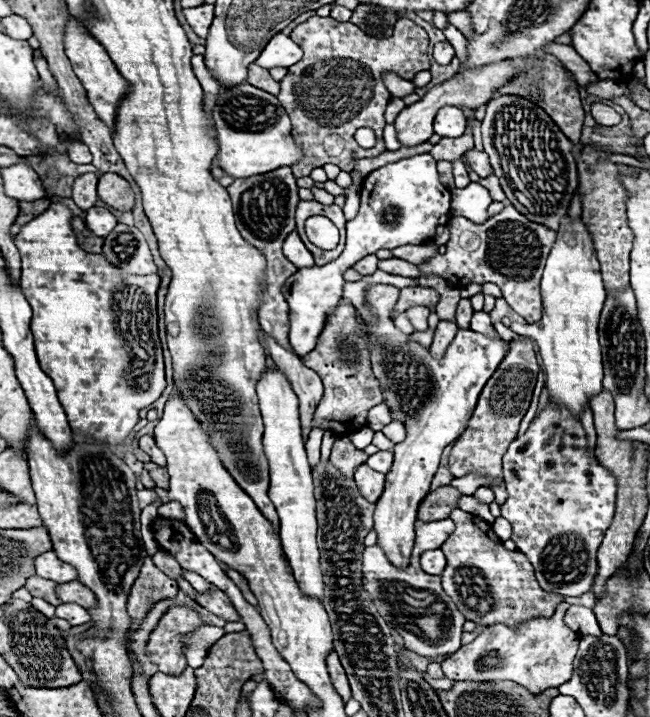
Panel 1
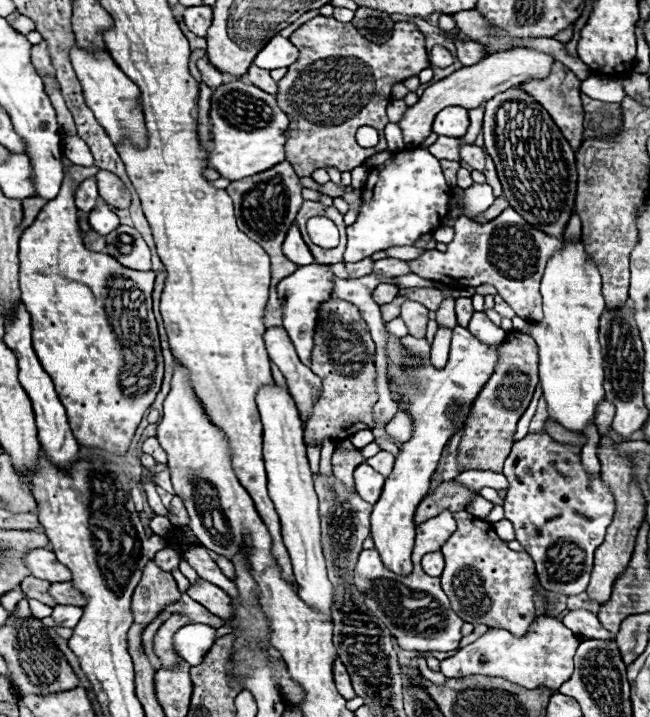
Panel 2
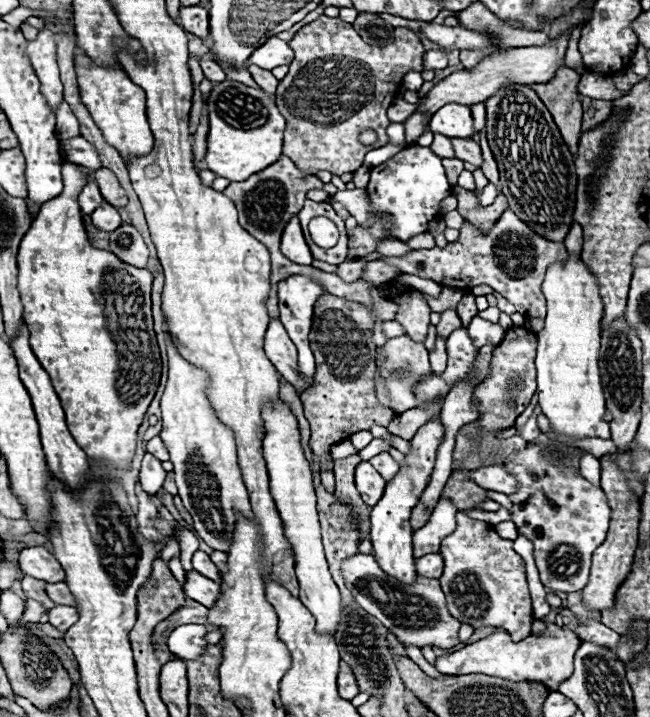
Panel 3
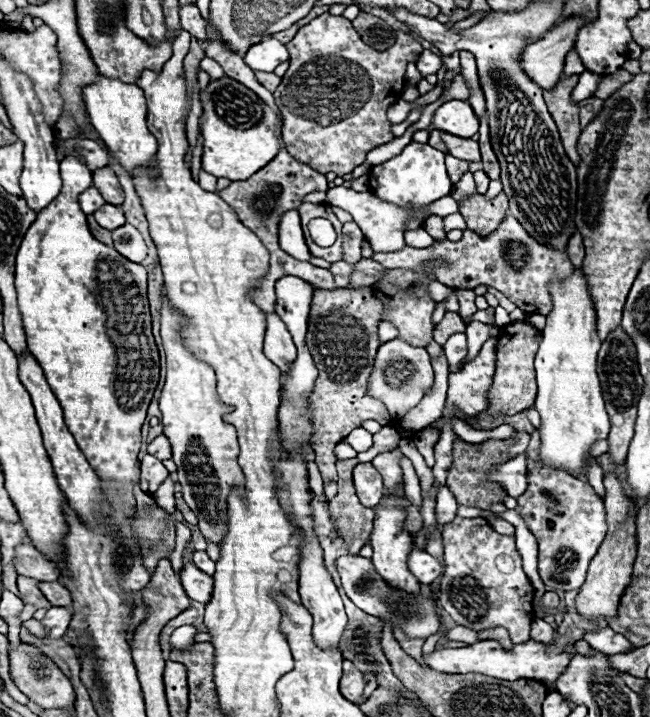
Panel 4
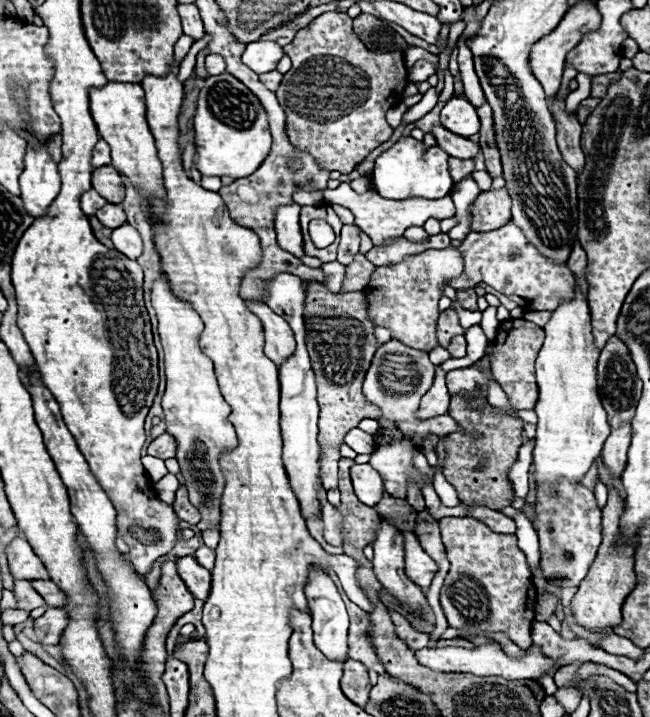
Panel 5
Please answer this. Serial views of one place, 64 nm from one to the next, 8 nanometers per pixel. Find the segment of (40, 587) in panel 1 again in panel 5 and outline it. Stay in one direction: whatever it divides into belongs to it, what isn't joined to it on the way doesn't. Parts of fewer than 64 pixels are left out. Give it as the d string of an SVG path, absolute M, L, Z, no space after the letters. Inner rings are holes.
M16 580L14 582L14 598L16 598L16 604L20 610L34 610L38 606L44 606L44 600L42 596L30 586L30 580Z

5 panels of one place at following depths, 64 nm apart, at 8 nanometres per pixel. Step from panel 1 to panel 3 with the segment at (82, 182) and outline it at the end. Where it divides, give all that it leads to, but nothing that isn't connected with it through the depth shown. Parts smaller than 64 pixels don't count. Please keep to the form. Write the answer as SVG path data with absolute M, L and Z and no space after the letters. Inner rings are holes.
M90 180L90 182L82 188L82 192L80 192L80 196L78 196L78 204L80 204L82 214L92 214L102 202L104 202L104 200L102 200L102 196L100 196L100 190L98 190L96 182Z

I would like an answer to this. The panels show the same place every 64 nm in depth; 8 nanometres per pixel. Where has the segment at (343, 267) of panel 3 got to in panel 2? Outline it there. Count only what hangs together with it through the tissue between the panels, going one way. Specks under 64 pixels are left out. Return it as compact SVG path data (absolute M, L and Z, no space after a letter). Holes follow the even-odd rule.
M364 258L360 262L354 262L354 264L344 264L346 266L346 272L350 274L350 278L362 278L362 274L370 274L372 272L372 260L370 258Z

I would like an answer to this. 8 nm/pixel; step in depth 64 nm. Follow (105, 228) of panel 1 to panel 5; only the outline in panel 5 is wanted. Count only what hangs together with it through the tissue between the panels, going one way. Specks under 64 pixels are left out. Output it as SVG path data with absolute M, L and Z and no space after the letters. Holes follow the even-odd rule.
M106 204L102 210L98 210L96 218L106 226L106 228L118 228L126 222L126 212L122 210L120 204Z

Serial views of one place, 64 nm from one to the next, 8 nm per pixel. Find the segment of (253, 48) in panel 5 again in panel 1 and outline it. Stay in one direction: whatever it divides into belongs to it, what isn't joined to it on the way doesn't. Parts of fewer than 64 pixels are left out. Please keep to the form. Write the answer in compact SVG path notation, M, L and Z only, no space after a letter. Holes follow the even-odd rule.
M276 34L266 48L262 50L262 54L258 56L258 60L254 64L262 66L262 68L288 68L292 64L296 64L302 58L302 48L290 40L290 36L284 34Z

